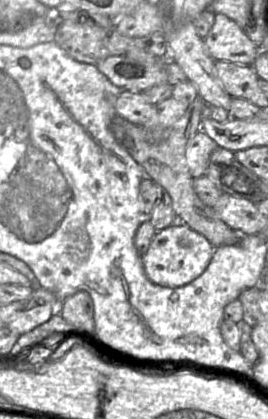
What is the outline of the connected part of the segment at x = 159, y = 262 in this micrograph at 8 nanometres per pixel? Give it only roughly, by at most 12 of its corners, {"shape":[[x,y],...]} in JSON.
{"shape":[[176,221],[142,256],[147,278],[182,287],[205,271],[214,249]]}

